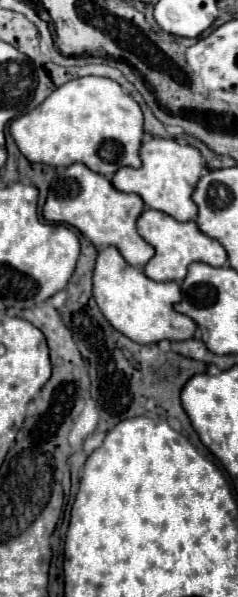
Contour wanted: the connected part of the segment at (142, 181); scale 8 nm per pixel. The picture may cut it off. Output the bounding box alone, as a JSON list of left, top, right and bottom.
[112,137,204,221]

